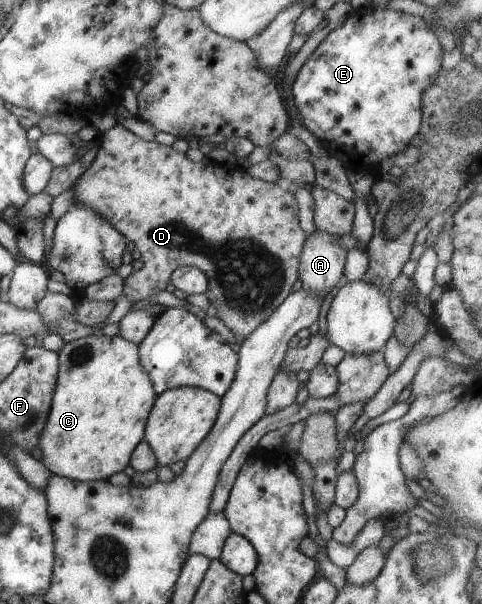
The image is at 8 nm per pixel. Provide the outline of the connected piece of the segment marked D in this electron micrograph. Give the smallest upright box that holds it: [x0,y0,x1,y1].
[69,123,306,340]

